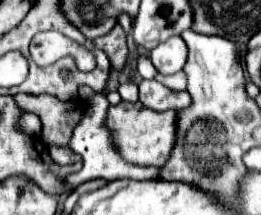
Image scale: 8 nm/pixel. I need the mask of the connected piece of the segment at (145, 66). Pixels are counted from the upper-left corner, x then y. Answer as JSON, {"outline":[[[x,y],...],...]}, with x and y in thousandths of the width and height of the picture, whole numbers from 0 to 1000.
{"outline":[[[536,265],[529,274],[529,340],[544,349],[544,367],[590,367],[598,349],[605,349],[605,330],[598,330],[598,312],[575,293],[575,274],[567,265]]]}

